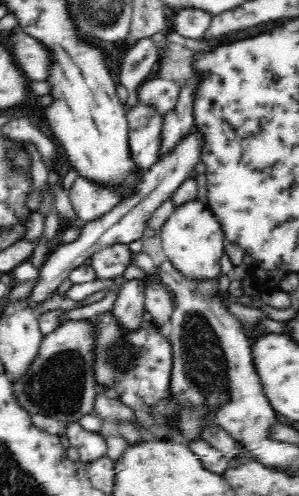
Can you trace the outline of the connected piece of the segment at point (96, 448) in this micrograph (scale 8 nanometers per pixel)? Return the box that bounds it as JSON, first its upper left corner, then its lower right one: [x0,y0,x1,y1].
[66,422,108,463]

